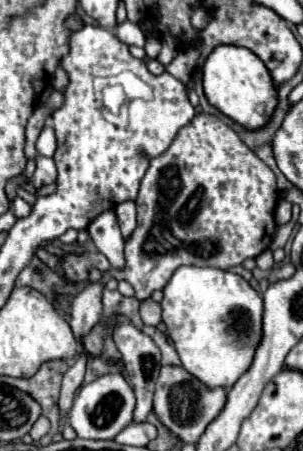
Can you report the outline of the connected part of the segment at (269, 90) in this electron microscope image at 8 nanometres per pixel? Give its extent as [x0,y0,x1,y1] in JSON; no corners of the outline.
[203,45,279,131]

